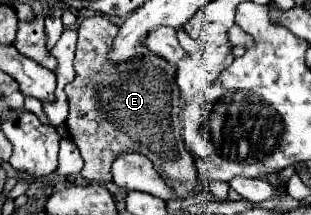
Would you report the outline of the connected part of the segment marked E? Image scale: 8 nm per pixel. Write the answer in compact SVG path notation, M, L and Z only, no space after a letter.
M104 16L84 18L78 28L78 46L74 56L76 78L72 84L66 86L66 94L70 100L70 116L66 120L66 128L70 140L78 146L80 156L84 160L80 176L100 184L110 182L112 160L120 152L128 152L130 148L130 152L138 152L150 158L156 172L160 172L160 176L168 180L166 184L172 188L176 198L188 198L190 194L194 194L198 186L198 176L196 176L196 166L192 164L192 156L186 152L180 136L180 120L178 120L180 92L176 92L176 82L174 82L176 66L168 64L166 60L160 60L156 54L148 54L144 56L144 60L132 60L132 64L124 64L120 72L116 72L116 68L108 68L104 64L104 56L108 56L108 44L112 44L112 36L118 30L120 28L110 24Z

